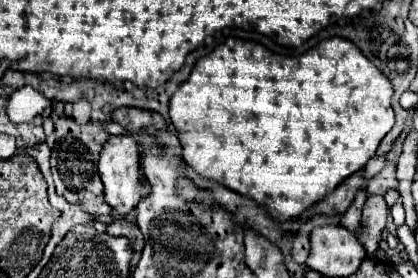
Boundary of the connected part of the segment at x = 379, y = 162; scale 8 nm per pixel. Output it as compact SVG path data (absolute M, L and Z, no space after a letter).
M374 156L374 158L370 158L366 168L364 168L366 170L366 178L372 178L372 176L380 174L384 170L384 166L386 166L386 156Z

